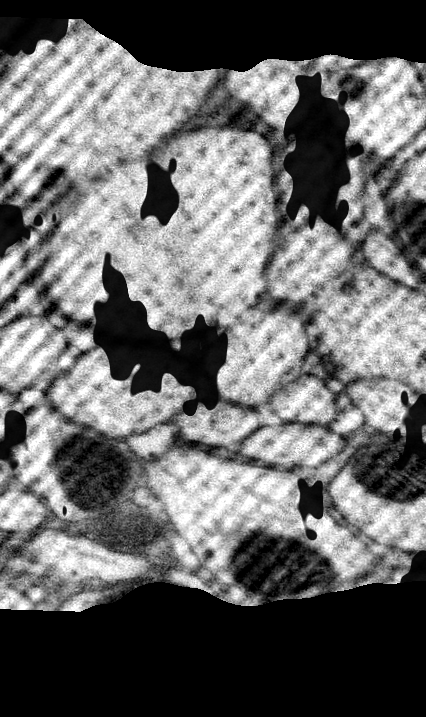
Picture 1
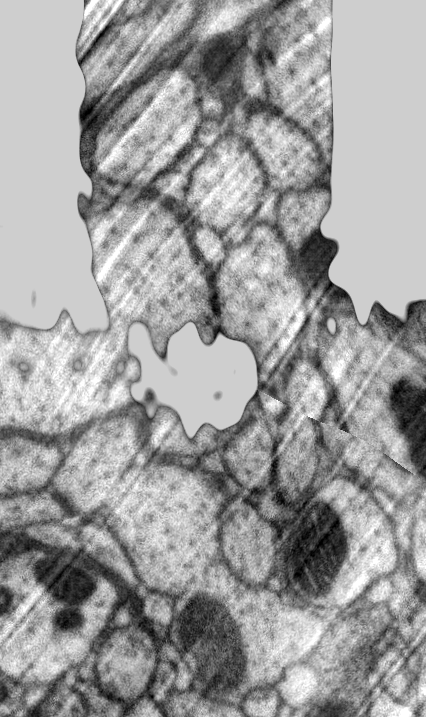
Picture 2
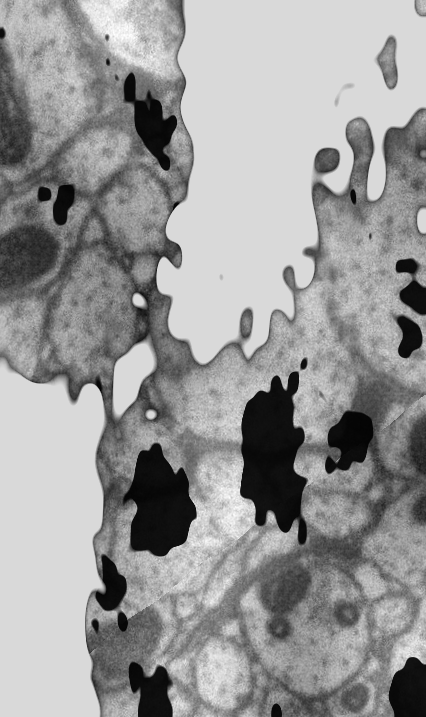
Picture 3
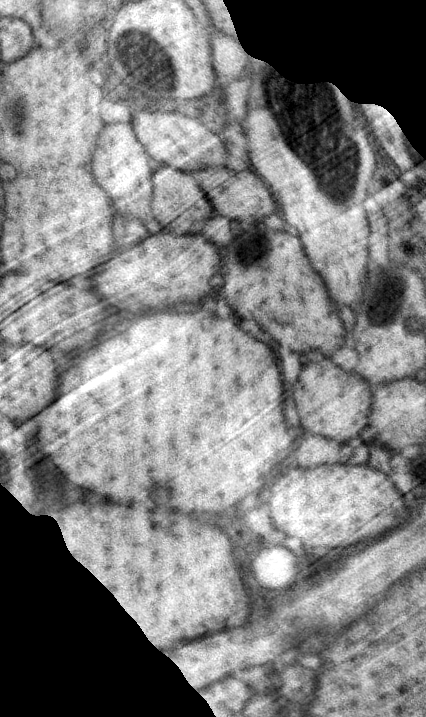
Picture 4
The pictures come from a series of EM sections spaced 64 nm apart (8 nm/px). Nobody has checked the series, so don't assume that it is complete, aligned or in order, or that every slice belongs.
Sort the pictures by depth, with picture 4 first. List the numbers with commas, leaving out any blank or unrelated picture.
4, 3, 2, 1

